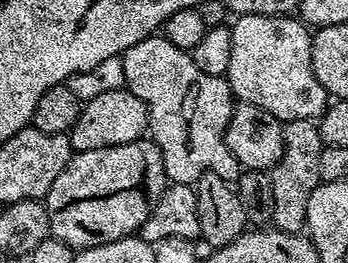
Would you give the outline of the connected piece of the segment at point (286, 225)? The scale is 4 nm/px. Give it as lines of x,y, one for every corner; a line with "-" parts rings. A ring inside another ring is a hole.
311,118
290,120
283,123
284,151
282,160
273,166
272,191
274,192
274,212
271,225
287,234
299,234
308,224
308,205
314,188
321,183
318,172
318,156
322,156
325,148
320,127

